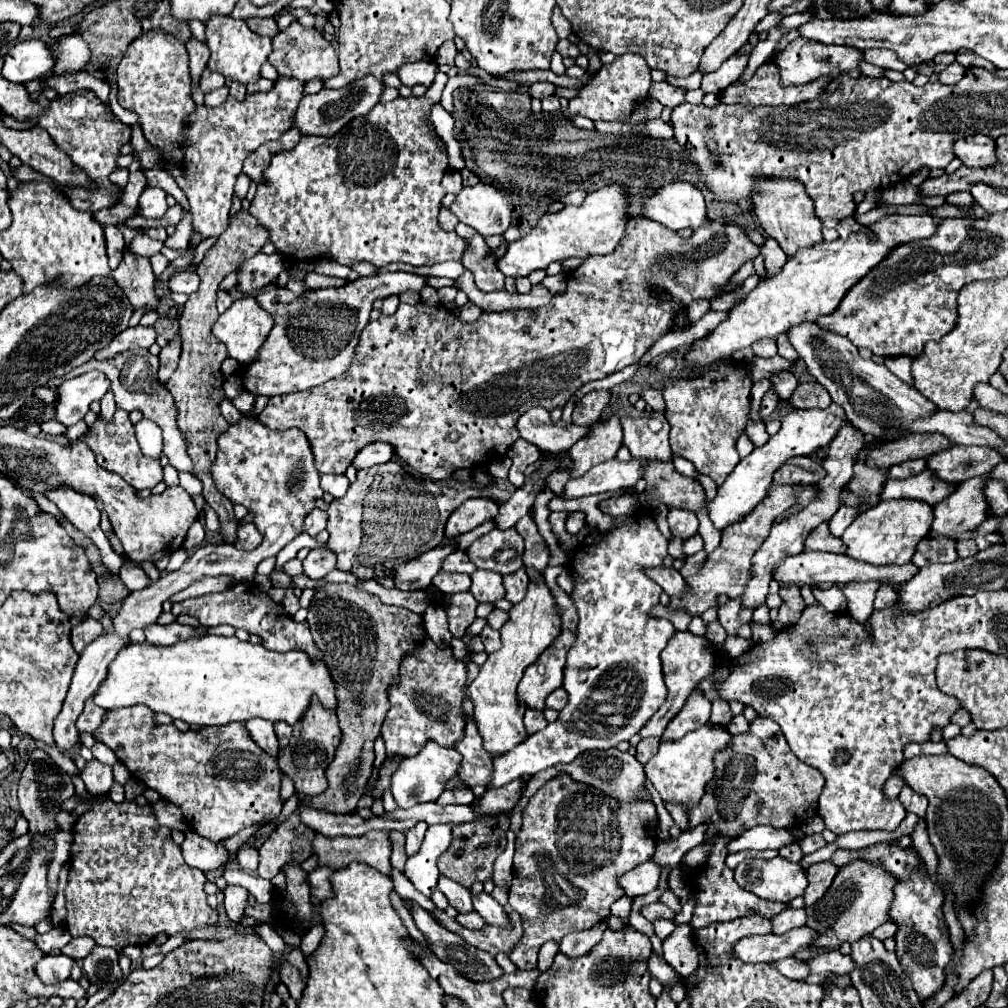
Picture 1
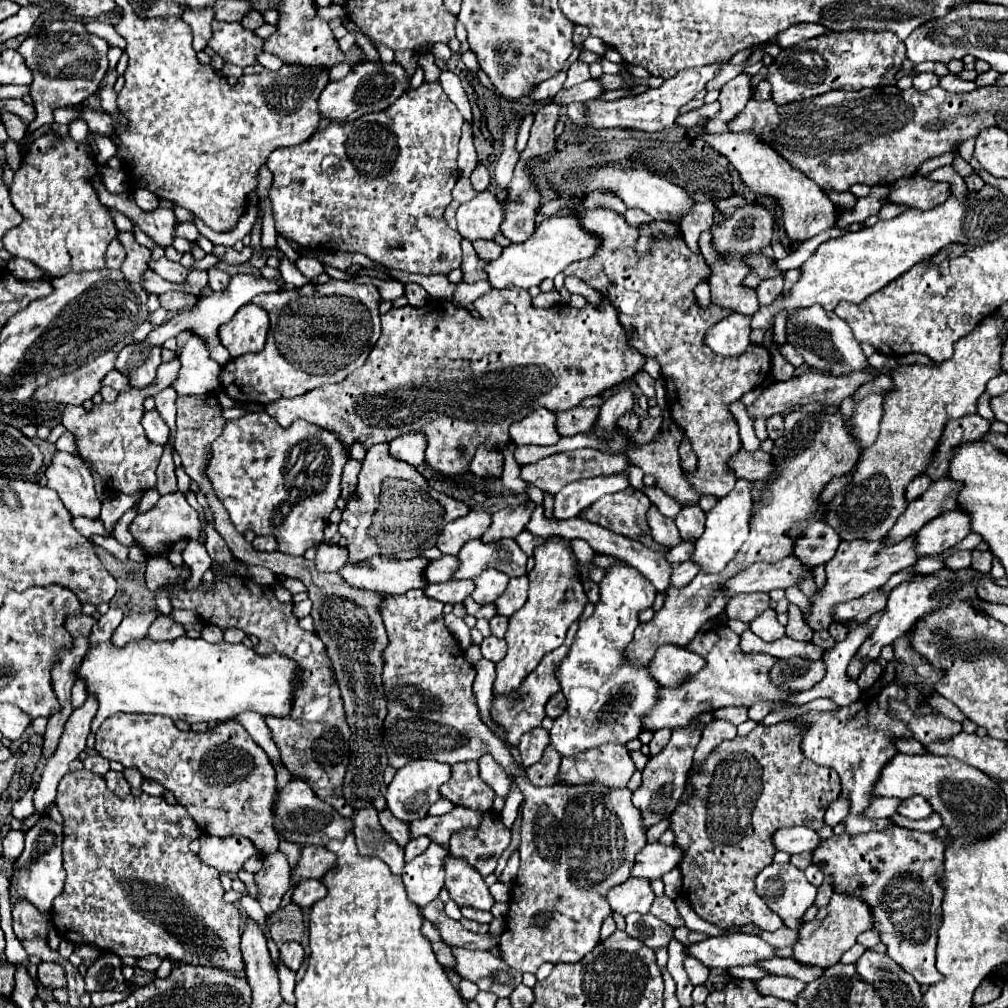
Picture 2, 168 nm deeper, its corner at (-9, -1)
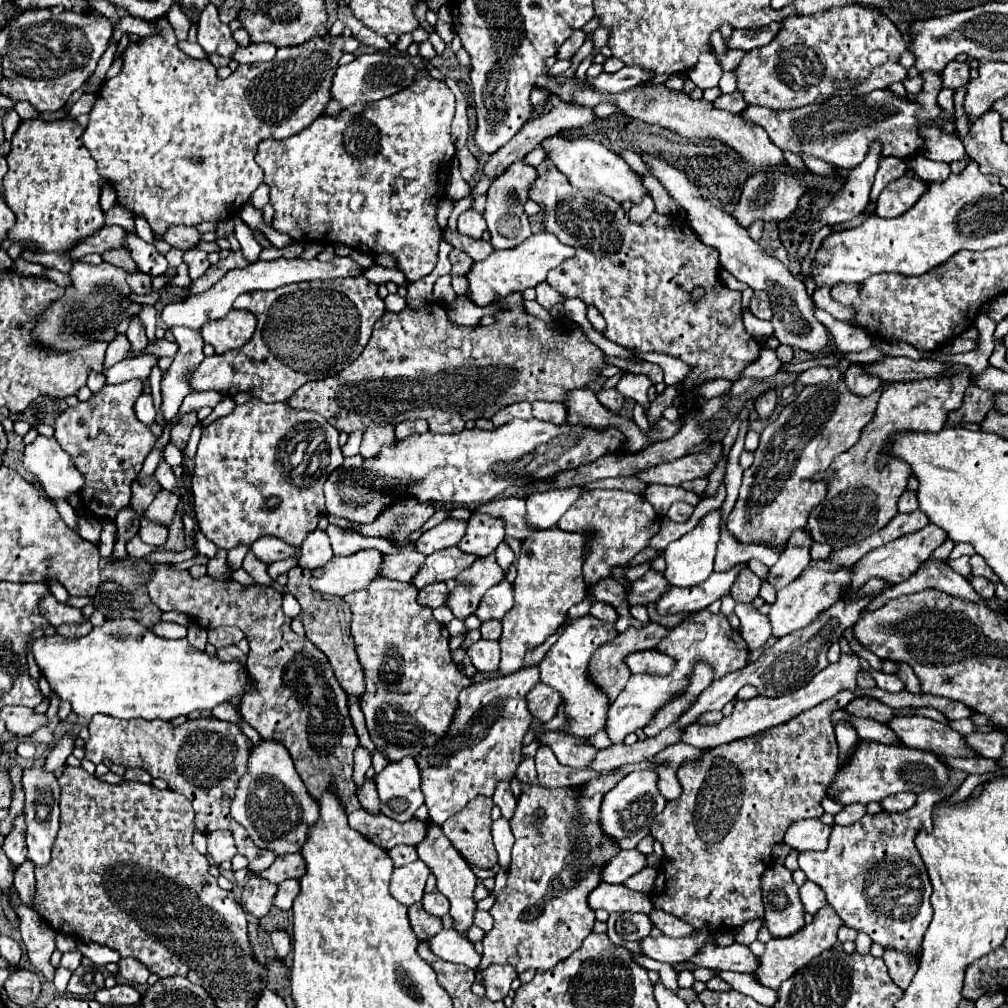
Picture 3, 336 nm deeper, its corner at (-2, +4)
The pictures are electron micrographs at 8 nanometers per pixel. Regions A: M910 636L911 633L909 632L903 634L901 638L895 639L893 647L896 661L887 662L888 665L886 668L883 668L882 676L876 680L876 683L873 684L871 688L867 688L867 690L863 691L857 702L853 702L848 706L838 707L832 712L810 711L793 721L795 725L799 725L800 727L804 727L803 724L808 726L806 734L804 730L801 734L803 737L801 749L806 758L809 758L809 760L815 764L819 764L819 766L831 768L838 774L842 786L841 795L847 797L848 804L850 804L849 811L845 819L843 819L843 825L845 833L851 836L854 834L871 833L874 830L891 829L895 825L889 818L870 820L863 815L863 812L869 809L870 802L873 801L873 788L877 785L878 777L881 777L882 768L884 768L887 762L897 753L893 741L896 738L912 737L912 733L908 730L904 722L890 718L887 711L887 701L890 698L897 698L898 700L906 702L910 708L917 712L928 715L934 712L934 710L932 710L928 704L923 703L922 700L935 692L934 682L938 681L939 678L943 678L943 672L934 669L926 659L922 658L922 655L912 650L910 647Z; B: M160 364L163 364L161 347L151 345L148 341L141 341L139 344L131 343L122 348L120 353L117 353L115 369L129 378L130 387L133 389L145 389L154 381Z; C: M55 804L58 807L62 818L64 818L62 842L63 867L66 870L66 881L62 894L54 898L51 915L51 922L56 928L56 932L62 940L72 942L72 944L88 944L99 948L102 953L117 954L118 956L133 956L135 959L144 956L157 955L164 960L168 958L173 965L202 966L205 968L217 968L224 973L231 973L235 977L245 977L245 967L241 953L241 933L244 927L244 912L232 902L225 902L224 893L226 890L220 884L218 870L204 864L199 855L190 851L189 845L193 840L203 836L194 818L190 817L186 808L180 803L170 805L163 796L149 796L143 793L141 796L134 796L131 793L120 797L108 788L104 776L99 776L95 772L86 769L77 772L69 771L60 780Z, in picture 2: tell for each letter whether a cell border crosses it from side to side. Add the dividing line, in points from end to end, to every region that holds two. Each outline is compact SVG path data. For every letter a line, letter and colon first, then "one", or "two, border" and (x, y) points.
A: one
B: one
C: one

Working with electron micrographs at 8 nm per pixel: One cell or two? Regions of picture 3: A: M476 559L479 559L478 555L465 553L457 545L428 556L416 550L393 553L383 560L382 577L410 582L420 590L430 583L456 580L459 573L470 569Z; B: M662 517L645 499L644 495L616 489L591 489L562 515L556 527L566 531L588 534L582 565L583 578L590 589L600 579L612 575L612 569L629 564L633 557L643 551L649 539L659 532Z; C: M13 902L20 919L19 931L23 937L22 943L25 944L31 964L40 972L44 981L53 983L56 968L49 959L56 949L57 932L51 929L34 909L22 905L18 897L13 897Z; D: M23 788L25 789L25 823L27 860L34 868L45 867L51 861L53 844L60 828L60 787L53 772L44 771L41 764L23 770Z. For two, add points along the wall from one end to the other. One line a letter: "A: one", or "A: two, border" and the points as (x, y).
A: two, border (427, 556), (418, 570), (411, 583)
B: one
C: one
D: one

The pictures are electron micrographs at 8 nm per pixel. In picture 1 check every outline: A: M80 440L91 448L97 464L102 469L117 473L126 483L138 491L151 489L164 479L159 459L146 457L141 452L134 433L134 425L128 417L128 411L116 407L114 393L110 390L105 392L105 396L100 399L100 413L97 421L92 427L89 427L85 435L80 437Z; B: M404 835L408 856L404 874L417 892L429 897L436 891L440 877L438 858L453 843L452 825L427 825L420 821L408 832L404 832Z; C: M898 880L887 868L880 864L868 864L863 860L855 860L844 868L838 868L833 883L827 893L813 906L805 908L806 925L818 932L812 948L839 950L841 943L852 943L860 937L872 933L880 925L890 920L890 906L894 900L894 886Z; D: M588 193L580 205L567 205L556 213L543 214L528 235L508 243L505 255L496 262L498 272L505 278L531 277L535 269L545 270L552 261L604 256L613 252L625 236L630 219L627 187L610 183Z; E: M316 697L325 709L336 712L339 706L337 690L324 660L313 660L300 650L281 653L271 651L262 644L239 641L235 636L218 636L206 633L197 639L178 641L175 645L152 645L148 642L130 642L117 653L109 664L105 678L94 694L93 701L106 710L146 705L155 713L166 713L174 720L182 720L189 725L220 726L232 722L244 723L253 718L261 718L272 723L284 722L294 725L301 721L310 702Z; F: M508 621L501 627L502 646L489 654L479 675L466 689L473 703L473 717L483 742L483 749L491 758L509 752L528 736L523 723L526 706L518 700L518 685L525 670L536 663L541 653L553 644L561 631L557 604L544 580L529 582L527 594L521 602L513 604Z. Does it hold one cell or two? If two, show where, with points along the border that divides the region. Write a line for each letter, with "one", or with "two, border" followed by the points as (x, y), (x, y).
A: two, border (118, 408), (109, 420), (98, 418)
B: two, border (429, 825), (416, 853), (408, 856)
C: one
D: one
E: one
F: one

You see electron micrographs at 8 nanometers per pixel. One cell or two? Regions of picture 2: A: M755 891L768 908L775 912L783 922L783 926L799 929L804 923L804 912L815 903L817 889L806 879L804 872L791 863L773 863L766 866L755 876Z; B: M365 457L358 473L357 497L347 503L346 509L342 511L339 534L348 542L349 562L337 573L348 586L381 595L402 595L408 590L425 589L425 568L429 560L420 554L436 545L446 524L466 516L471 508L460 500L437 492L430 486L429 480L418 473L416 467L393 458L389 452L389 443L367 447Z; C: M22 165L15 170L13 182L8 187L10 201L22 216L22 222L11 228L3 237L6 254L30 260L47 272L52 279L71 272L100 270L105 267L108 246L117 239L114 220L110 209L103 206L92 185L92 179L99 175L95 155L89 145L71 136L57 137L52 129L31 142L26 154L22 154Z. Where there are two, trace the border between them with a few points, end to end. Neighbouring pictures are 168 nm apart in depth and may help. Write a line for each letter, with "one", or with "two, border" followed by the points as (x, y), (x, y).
A: one
B: two, border (419, 556), (401, 559), (376, 553), (362, 561), (349, 562)
C: one

